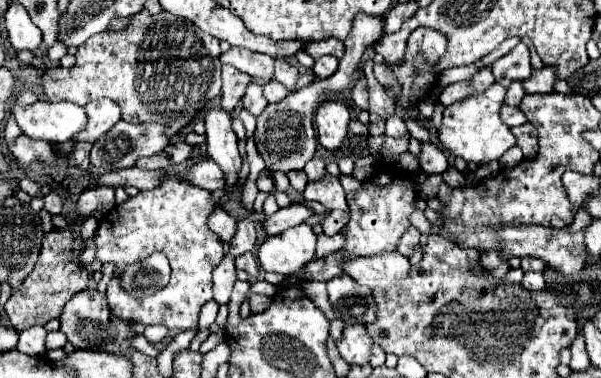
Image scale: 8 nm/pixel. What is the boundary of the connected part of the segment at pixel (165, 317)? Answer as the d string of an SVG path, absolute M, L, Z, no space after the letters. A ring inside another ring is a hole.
M169 178L159 188L143 190L127 202L115 206L107 218L101 220L95 236L99 246L97 258L101 262L117 264L117 274L107 286L107 300L115 316L143 326L165 324L171 330L197 330L201 306L213 300L211 272L225 256L221 240L207 228L207 216L213 212L213 208L215 204L211 202L211 194L207 190ZM155 250L167 254L173 268L171 282L157 290L155 296L147 296L137 302L123 290L119 270L139 258L153 254Z

